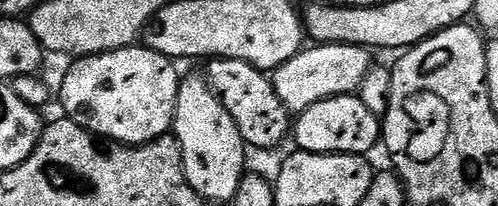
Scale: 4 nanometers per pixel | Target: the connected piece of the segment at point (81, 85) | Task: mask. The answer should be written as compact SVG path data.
M146 45L123 47L117 51L107 51L104 55L85 55L64 75L58 87L58 103L64 106L63 114L73 119L79 127L85 127L93 135L111 141L116 145L138 147L142 143L152 143L172 131L174 109L178 101L178 89L182 78L176 72L177 64L162 53L151 51Z

